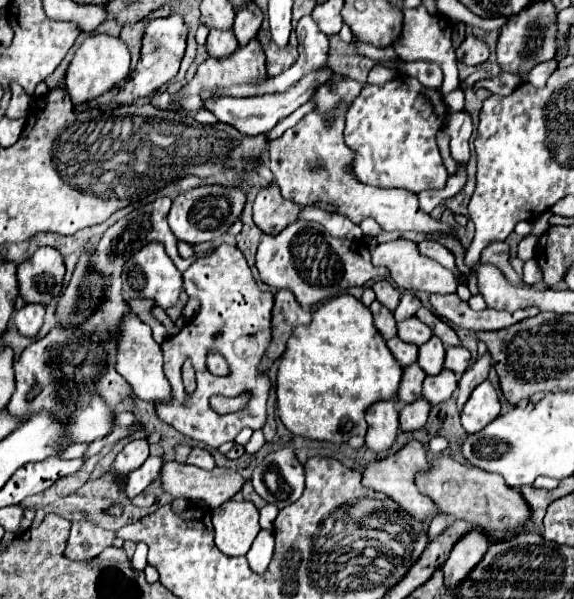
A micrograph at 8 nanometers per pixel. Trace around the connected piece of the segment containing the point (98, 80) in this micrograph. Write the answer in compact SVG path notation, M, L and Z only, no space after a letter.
M97 33L97 35L87 37L79 45L79 49L75 51L75 55L69 63L69 69L65 73L65 83L67 83L67 91L73 99L73 103L81 105L85 101L91 101L91 99L103 95L115 83L125 81L127 73L129 73L129 49L127 49L127 45L117 37Z

